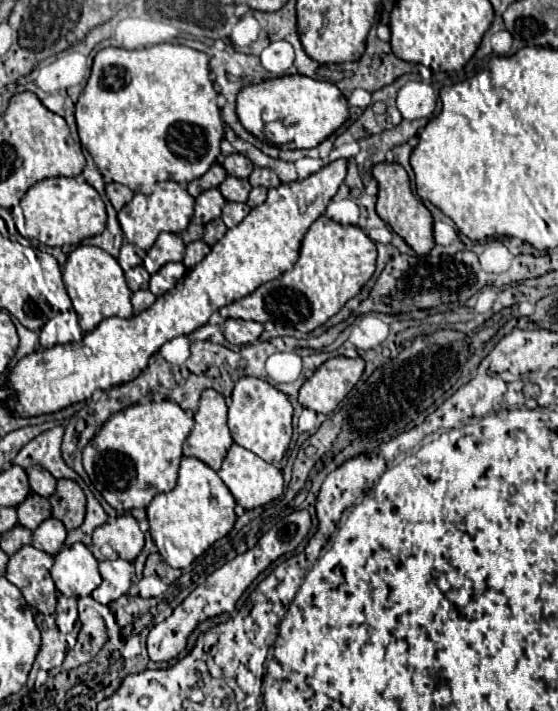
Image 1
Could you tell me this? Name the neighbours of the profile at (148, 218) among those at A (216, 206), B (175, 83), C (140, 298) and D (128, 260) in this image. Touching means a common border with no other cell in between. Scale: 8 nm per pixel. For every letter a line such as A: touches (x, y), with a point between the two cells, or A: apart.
A: touches (193, 210)
B: touches (159, 181)
C: apart
D: touches (133, 244)

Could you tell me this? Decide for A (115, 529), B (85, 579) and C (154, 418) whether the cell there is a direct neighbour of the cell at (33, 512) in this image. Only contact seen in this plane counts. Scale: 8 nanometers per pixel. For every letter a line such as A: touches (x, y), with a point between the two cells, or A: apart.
A: apart
B: apart
C: apart

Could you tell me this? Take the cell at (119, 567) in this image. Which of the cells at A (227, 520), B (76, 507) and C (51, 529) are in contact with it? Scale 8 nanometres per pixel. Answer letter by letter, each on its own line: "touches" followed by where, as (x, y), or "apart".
A: apart
B: apart
C: apart

